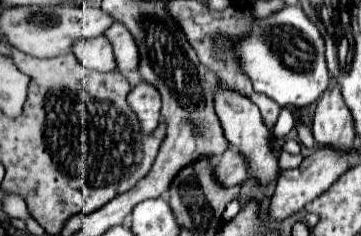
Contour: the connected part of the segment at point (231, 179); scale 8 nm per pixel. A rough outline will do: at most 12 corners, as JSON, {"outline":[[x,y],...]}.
{"outline":[[225,150],[213,176],[225,188],[247,180],[245,160]]}

